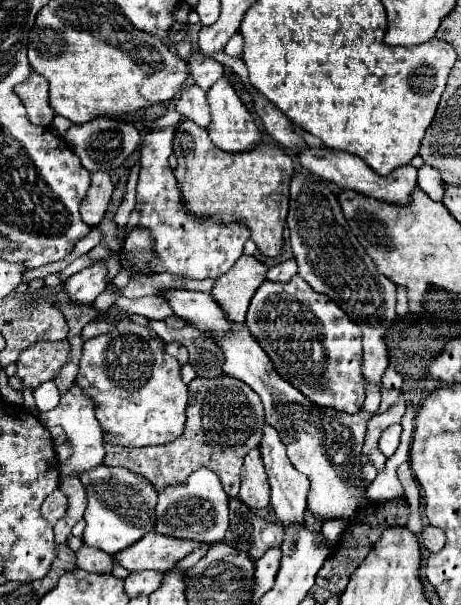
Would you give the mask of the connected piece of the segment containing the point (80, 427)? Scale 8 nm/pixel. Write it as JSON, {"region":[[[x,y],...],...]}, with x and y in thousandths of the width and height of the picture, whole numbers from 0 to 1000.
{"region":[[[169,631],[156,635],[156,641],[139,651],[139,661],[130,661],[126,674],[121,678],[108,678],[108,681],[91,681],[82,691],[87,698],[95,701],[95,707],[113,707],[113,704],[134,704],[152,734],[156,734],[156,757],[143,770],[130,774],[130,783],[134,787],[169,787],[178,783],[182,777],[195,777],[213,767],[221,767],[221,757],[226,757],[226,727],[221,727],[221,707],[208,694],[208,668],[200,661],[200,655],[191,655]]]}

